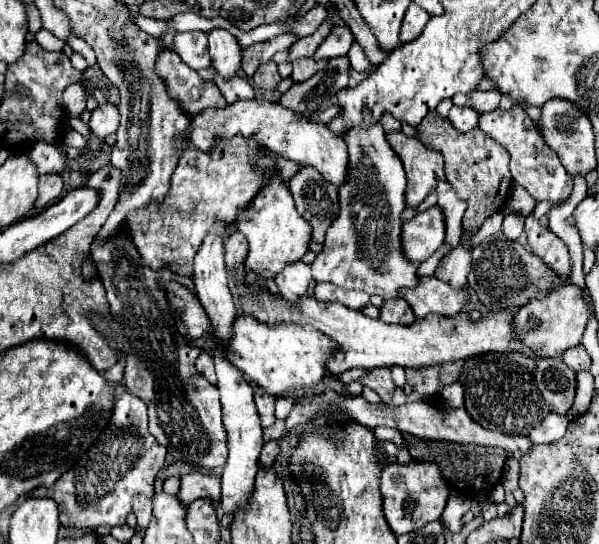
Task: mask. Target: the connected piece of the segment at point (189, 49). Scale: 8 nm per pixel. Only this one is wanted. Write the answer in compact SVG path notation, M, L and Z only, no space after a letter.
M190 31L190 33L176 33L172 49L180 55L184 63L192 69L206 69L210 67L208 55L208 37L204 31Z

